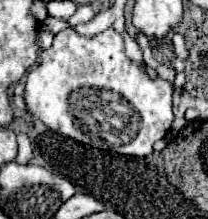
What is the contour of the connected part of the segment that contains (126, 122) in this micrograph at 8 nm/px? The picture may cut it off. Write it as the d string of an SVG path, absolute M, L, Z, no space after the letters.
M68 27L54 35L52 49L42 51L40 63L28 71L24 101L32 117L40 119L54 133L96 149L110 149L130 157L148 157L152 153L152 145L170 131L174 123L172 93L176 87L184 88L185 84L183 72L176 74L174 83L162 77L150 77L142 65L128 59L124 51L124 39L114 29L106 29L98 37L86 39Z

